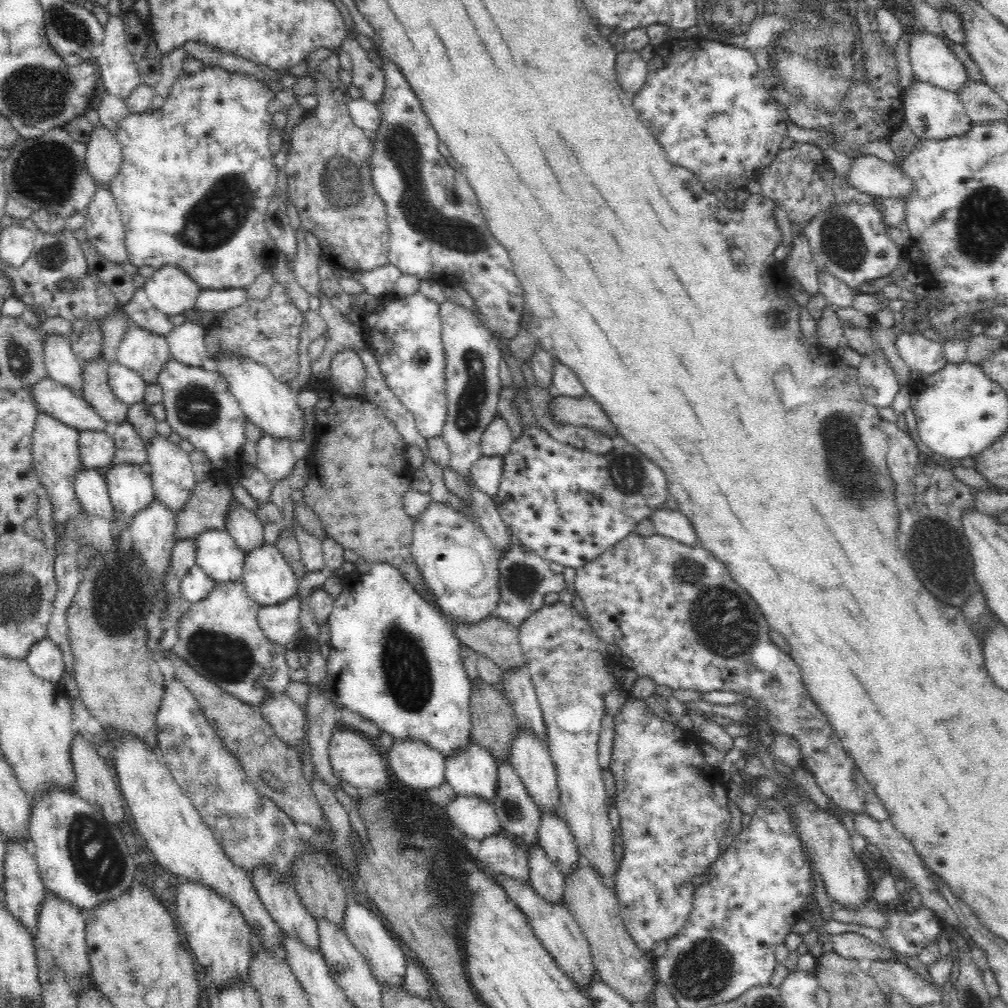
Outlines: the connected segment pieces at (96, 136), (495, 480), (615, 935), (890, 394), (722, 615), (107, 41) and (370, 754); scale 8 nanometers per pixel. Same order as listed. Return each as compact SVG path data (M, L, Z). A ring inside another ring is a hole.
M94 124L86 142L86 166L89 174L102 186L109 186L112 176L120 168L122 147L111 130Z
M484 456L470 468L470 477L477 489L494 498L499 492L499 486L504 474L503 456Z
M582 858L580 863L572 866L572 870L568 870L568 874L564 876L563 902L586 937L595 972L630 1003L646 1000L652 994L657 981L654 961L636 947L625 930L612 888L613 883L600 876L600 873Z
M882 351L862 357L857 381L863 398L871 406L876 409L891 407L899 386L894 371Z
M630 534L592 562L577 568L572 587L581 596L596 634L608 647L618 648L621 657L630 658L639 677L650 679L655 685L669 686L673 691L682 688L701 693L732 690L758 700L757 706L768 709L767 720L774 732L787 734L799 743L802 764L812 772L817 786L838 810L870 814L876 820L889 818L881 798L848 756L827 716L812 700L798 665L791 655L773 643L760 607L738 586L724 562L709 550L699 544L694 548L683 546L658 534Z
M110 15L105 26L101 54L93 60L100 69L104 90L122 99L141 83L139 71L125 42L126 31L121 17Z
M334 729L329 742L329 759L335 774L357 789L372 788L377 792L388 782L388 766L376 749L375 741L357 731Z

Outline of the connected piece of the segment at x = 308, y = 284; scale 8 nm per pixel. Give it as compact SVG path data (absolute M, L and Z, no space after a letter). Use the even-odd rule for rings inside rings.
M298 228L295 231L296 254L292 258L290 267L294 271L297 283L309 294L318 294L318 259L317 255L306 244L306 231Z

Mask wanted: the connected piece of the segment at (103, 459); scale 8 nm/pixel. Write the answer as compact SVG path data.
M80 431L78 447L84 467L104 471L112 466L116 448L113 438L106 432Z

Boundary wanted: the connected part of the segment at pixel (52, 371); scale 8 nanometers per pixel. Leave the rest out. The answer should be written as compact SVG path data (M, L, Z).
M46 333L41 339L43 361L52 380L70 388L82 387L82 367L67 335Z

